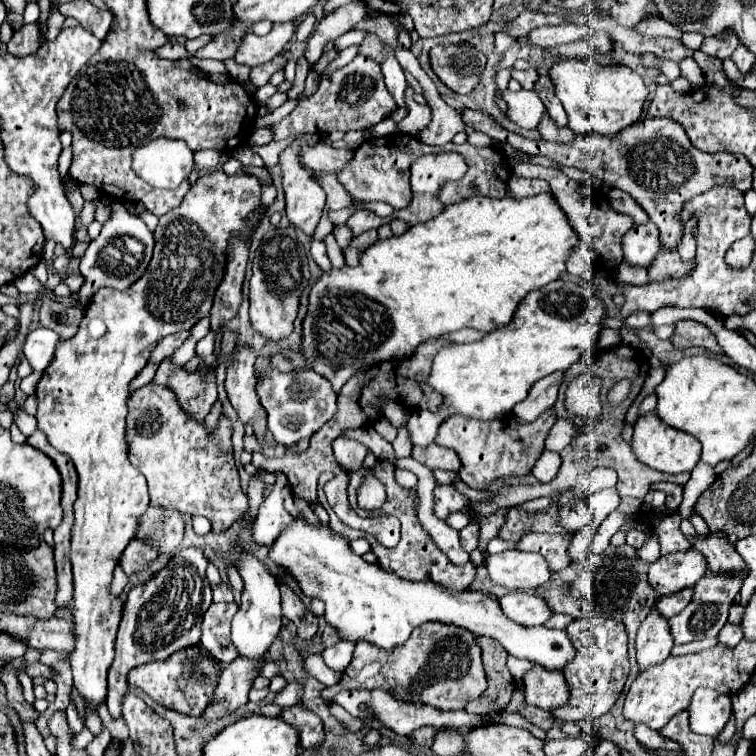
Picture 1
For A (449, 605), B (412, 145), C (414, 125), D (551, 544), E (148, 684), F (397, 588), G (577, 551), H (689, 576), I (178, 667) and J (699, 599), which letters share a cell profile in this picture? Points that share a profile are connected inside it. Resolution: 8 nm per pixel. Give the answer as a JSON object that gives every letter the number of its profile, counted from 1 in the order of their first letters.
{"A":1,"B":2,"C":3,"D":4,"E":5,"F":1,"G":6,"H":7,"I":5,"J":8}

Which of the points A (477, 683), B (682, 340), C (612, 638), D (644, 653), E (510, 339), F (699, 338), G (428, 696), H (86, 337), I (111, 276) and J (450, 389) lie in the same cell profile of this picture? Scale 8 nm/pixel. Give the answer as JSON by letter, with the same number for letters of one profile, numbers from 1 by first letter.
{"A":1,"B":2,"C":3,"D":4,"E":5,"F":2,"G":1,"H":6,"I":7,"J":5}

